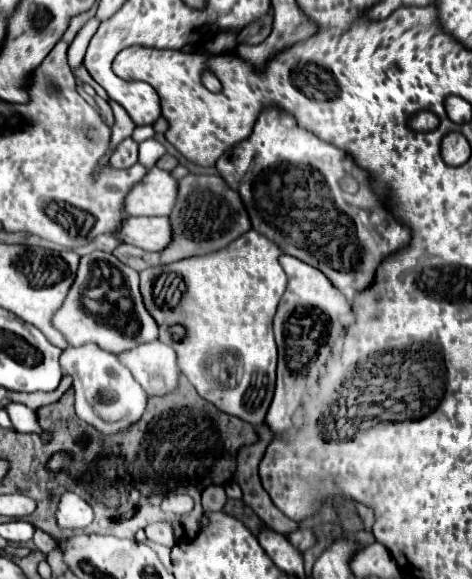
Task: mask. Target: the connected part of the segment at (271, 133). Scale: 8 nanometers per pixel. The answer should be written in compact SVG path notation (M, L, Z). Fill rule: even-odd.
M270 107L264 111L258 117L252 135L222 155L216 163L216 169L228 187L238 191L244 199L252 229L266 235L284 253L320 269L338 289L360 291L370 287L374 283L376 267L382 263L382 259L410 243L410 231L398 223L396 217L384 209L380 197L372 193L368 173L360 169L348 153L318 139L310 131L302 131L292 115L286 115L280 109L274 111Z

